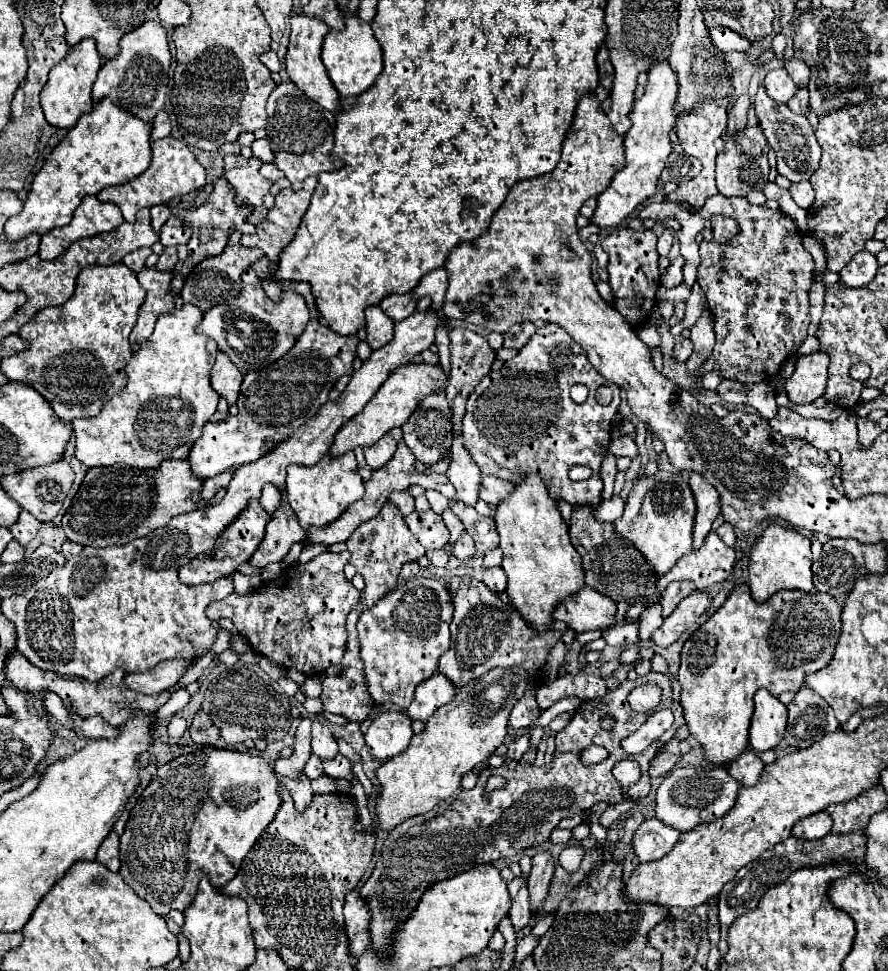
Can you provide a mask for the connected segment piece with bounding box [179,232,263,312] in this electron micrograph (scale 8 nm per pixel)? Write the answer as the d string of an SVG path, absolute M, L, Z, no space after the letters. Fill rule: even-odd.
M233 232L229 236L229 242L227 242L223 254L213 256L213 258L205 258L201 264L197 264L193 268L193 272L185 278L185 284L179 292L183 302L189 302L189 304L193 304L205 312L217 304L229 302L229 298L237 298L239 288L241 288L241 272L263 256L261 248L245 248L239 244L239 238L241 238L241 234Z

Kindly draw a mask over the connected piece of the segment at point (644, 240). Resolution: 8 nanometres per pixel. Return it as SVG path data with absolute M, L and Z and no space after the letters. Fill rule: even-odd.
M615 228L601 246L609 256L607 272L609 286L613 290L611 306L621 312L621 316L631 324L633 330L643 328L649 322L653 308L657 306L657 288L659 288L659 268L657 268L657 236L653 230L635 232L631 228Z

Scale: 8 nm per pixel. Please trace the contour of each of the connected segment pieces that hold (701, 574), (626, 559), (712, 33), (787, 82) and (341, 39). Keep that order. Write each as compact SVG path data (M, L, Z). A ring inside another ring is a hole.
M711 532L699 550L683 556L667 574L661 576L659 588L665 590L669 582L688 580L697 588L707 588L727 580L733 570L735 550L725 546L721 538Z
M573 506L569 538L575 550L581 554L585 584L589 588L597 590L603 596L609 596L615 602L627 602L629 606L645 602L645 606L649 608L651 604L659 602L661 598L661 594L657 592L659 576L653 574L653 570L649 570L649 562L645 562L645 556L629 540L621 538L613 530L613 524L597 522L597 518L593 518L593 506Z
M707 28L709 30L709 38L713 42L715 48L719 48L721 52L745 52L751 48L751 42L745 40L743 36L739 36L737 32L729 30L729 28Z
M785 68L771 70L765 76L763 84L765 84L765 90L769 92L769 98L773 98L777 102L783 102L783 104L787 104L789 98L793 98L793 94L797 92L797 84L791 80L791 76L787 74Z
M355 16L345 18L345 30L341 30L341 32L331 30L325 36L321 60L327 68L327 74L333 82L333 86L337 88L337 92L341 96L357 96L357 94L365 92L375 82L379 72L383 70L383 52L381 52L379 42L373 36L371 26Z

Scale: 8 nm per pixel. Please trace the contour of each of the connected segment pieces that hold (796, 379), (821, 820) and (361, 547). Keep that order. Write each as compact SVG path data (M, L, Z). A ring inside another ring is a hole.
M815 352L801 356L789 380L785 380L785 392L793 404L811 404L825 392L827 386L829 356Z
M823 810L823 812L817 812L817 814L805 818L805 820L799 820L793 826L793 836L795 838L805 838L805 840L817 840L817 838L823 838L825 834L829 834L831 826L833 826L833 820Z
M389 500L379 510L379 514L375 518L371 518L371 522L363 522L361 526L357 526L357 530L349 536L349 540L345 544L347 544L347 550L351 552L349 564L355 566L357 572L365 580L365 590L361 592L361 602L367 604L369 608L373 604L377 604L379 598L389 594L389 590L395 588L399 570L405 562L415 562L425 554L425 548L417 542L417 538L411 534L411 530L403 522L403 516L397 510L397 506L393 506L393 502L389 502Z

